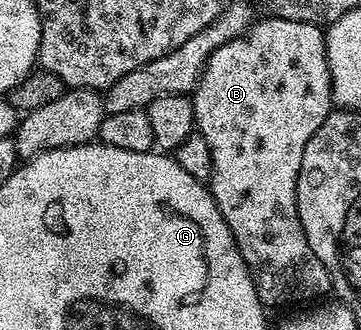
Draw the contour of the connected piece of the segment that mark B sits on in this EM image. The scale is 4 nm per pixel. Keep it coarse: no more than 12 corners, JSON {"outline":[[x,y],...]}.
{"outline":[[252,22],[191,104],[264,308],[311,305],[297,177],[331,114],[317,23]]}

